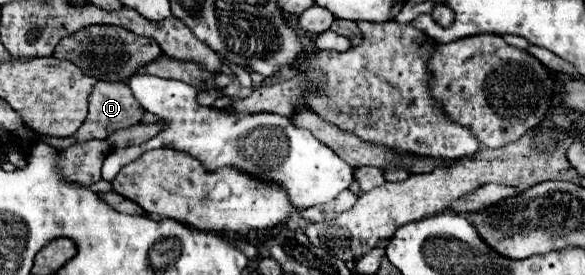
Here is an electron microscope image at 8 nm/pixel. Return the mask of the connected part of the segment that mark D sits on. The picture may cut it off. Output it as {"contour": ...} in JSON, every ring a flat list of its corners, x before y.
{"contour":[[99,81,95,85,93,93,91,93,91,99,89,99,89,115,87,115,85,123,79,127,79,131,75,135,71,135,68,138,57,138,36,134,27,128,18,129,16,134,21,138,40,140,51,145,57,151,63,151,63,149,73,145,73,143,83,143,83,141,91,141,91,139,105,139,107,135,111,135,117,129,125,129,125,127,137,125,137,123,141,123,143,115,145,115,145,109,135,101,135,97,133,97,133,93,131,93,127,83,105,83,105,81]]}

